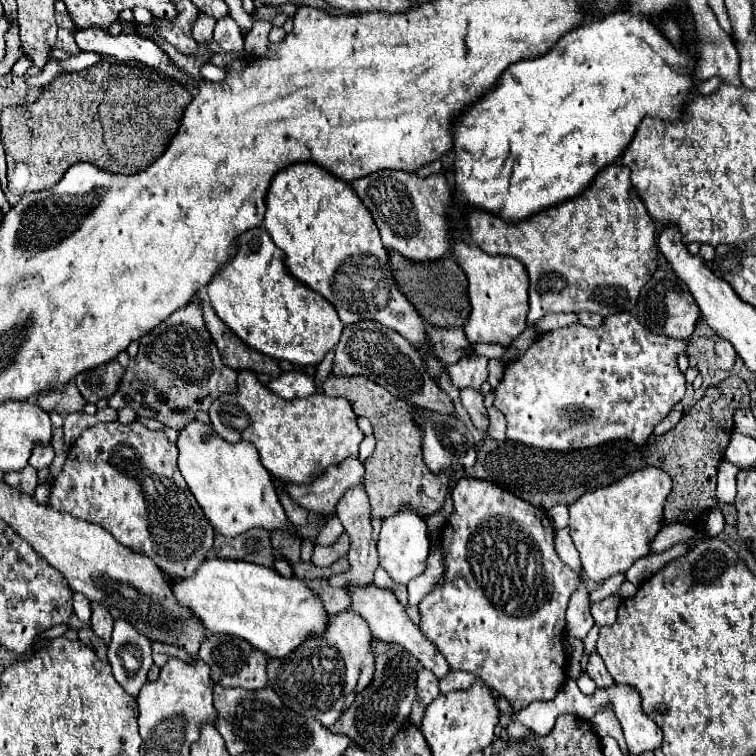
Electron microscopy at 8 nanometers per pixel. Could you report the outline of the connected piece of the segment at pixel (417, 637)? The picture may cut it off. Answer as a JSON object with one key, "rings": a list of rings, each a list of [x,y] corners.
{"rings":[[[347,583],[347,585],[343,585],[343,587],[347,589],[349,599],[351,599],[351,611],[359,613],[359,615],[367,621],[367,625],[369,625],[373,637],[383,639],[383,641],[387,641],[387,643],[397,643],[397,645],[405,647],[405,649],[407,649],[409,653],[413,653],[413,655],[419,659],[419,663],[421,663],[425,669],[429,669],[435,677],[443,677],[443,675],[451,669],[451,667],[447,665],[445,657],[435,649],[435,645],[433,645],[431,641],[427,641],[427,639],[421,635],[419,627],[409,619],[405,607],[399,603],[399,599],[397,599],[389,589],[381,589],[381,587],[373,585],[373,583],[369,583],[369,585],[351,585],[351,583]]]}

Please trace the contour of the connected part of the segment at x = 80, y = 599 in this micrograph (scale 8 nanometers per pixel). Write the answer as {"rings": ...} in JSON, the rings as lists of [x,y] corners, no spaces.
{"rings":[[[75,593],[73,595],[73,609],[75,609],[75,615],[83,623],[89,623],[89,617],[91,617],[91,601],[83,593]]]}

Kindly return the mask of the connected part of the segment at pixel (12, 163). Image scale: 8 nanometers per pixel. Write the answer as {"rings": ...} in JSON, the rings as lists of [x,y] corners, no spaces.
{"rings":[[[101,61],[79,73],[59,75],[31,105],[5,107],[1,111],[1,141],[9,167],[9,191],[15,195],[25,195],[49,189],[61,181],[71,165],[79,161],[93,163],[107,173],[135,175],[145,171],[169,147],[191,99],[193,95],[187,89],[183,89],[179,83],[173,83],[171,79],[161,79],[161,73],[119,61]]]}

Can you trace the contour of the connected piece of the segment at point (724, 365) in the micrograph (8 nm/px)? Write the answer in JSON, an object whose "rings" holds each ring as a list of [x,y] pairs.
{"rings":[[[719,339],[715,343],[715,357],[717,357],[719,369],[723,369],[723,371],[729,371],[737,361],[737,353],[735,353],[733,345],[729,341],[725,341],[725,339]]]}

